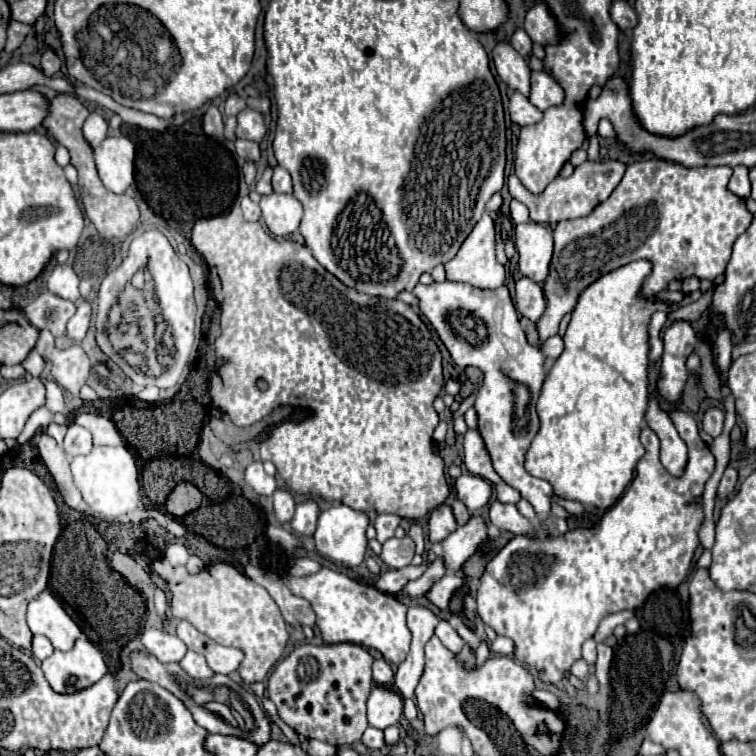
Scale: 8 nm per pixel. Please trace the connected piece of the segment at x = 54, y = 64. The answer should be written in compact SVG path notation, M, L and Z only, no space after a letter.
M48 48L48 50L42 54L42 70L44 70L44 74L54 76L60 68L62 68L62 60L60 60L58 52L56 52L54 48Z

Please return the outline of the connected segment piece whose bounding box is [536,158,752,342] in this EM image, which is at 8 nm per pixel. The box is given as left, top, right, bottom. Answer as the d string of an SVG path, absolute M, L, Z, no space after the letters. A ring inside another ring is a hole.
M658 158L640 160L626 168L616 190L590 216L558 222L554 228L554 258L544 282L548 306L536 324L540 342L558 332L562 316L572 312L578 294L586 286L632 260L648 258L654 264L642 290L648 298L654 298L658 292L668 292L672 280L696 276L700 258L700 280L714 282L726 268L734 240L752 222L744 198L728 190L730 176L730 166L684 168Z

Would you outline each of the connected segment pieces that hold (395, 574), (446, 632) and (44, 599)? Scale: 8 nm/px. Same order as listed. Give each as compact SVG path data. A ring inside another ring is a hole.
M430 550L426 562L422 562L420 566L406 566L406 568L400 568L400 570L388 570L388 572L380 574L380 578L378 578L378 582L376 582L374 586L376 586L380 592L384 592L384 594L394 596L394 594L398 594L410 580L420 578L422 572L426 570L428 562L432 562L434 558L436 558L436 554Z
M440 620L440 624L436 626L434 634L440 638L440 642L452 652L452 654L460 654L460 650L464 648L464 640L458 636L458 632L444 620Z
M42 590L42 594L28 604L28 626L32 634L50 638L58 650L70 650L82 632L50 590Z

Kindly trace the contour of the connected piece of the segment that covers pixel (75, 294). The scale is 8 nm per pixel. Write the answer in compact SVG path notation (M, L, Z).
M58 264L50 278L48 278L48 290L60 298L66 298L66 300L72 300L76 302L80 298L80 292L78 292L78 282L80 278L76 276L74 268L70 264Z

